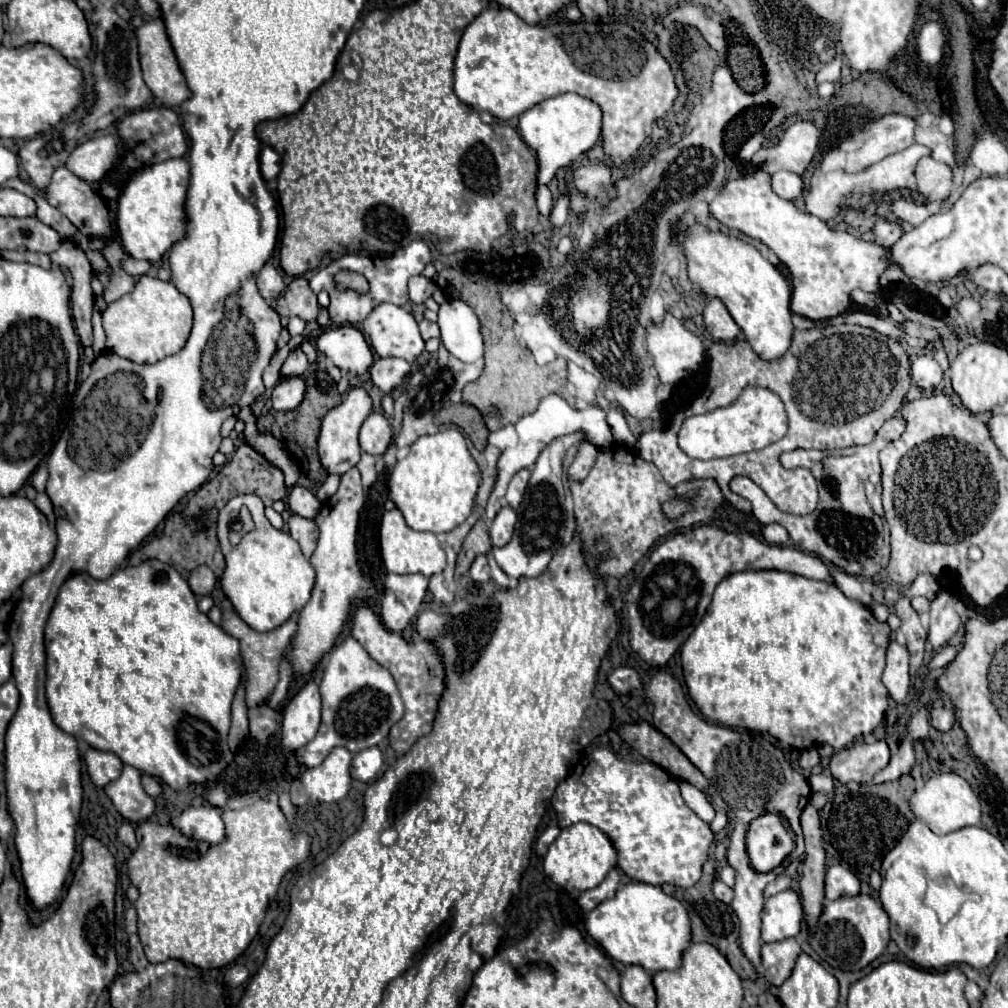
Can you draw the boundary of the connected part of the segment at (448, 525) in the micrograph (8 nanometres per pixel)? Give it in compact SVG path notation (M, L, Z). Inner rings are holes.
M455 428L421 436L409 454L399 460L389 478L389 494L413 530L445 534L465 522L473 510L481 484L481 470L467 450L463 434Z

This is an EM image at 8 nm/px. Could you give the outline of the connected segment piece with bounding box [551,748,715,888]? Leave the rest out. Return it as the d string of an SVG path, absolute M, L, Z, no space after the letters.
M595 748L585 758L581 758L567 778L557 786L551 806L557 814L559 828L567 828L575 822L587 822L609 836L617 850L617 866L637 882L661 886L673 884L679 888L691 888L701 878L701 868L707 862L715 834L709 824L705 824L681 798L677 782L657 764L630 761L621 758L613 750Z

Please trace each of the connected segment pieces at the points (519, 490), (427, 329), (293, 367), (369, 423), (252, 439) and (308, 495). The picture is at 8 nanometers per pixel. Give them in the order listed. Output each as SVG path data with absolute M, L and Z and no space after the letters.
M519 470L513 480L509 482L509 488L507 488L507 494L505 494L505 502L517 510L517 506L521 504L523 500L523 494L525 494L525 488L527 488L527 482L529 482L529 470Z
M423 320L423 322L419 324L419 328L421 328L421 336L423 336L423 340L439 338L439 326L437 326L437 324L433 324L433 322L429 322L429 320Z
M293 350L289 354L289 358L285 360L285 364L281 366L281 376L285 378L291 378L291 376L303 376L309 368L309 362L307 362L307 356L303 354L303 350Z
M373 412L361 426L359 432L359 444L361 450L373 456L383 456L391 440L391 426L387 418L379 412Z
M261 432L261 438L245 434L245 440L247 440L249 446L253 446L257 452L261 452L273 466L283 470L287 488L295 486L295 482L299 478L299 466L291 460L291 456L287 454L281 440L277 440L273 434L263 434L263 432Z
M295 486L289 492L289 508L291 508L291 512L313 520L317 516L317 510L321 510L321 502L307 488Z

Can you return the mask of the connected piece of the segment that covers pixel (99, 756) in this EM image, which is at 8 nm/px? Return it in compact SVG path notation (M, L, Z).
M93 748L85 752L85 764L95 786L107 786L109 782L117 780L123 770L123 762L115 754L99 752Z

